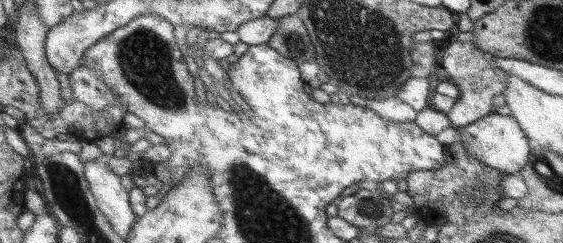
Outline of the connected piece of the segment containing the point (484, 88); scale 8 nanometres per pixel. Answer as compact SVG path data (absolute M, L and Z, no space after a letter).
M450 42L448 46L444 46L440 50L438 66L446 72L446 76L452 80L452 84L458 86L458 92L460 92L454 106L446 112L446 118L452 126L456 126L456 128L470 126L472 122L478 122L480 118L494 112L492 98L496 94L504 92L504 82L502 82L502 76L498 74L498 70L494 68L494 64L484 58L482 50L478 50L472 42Z

